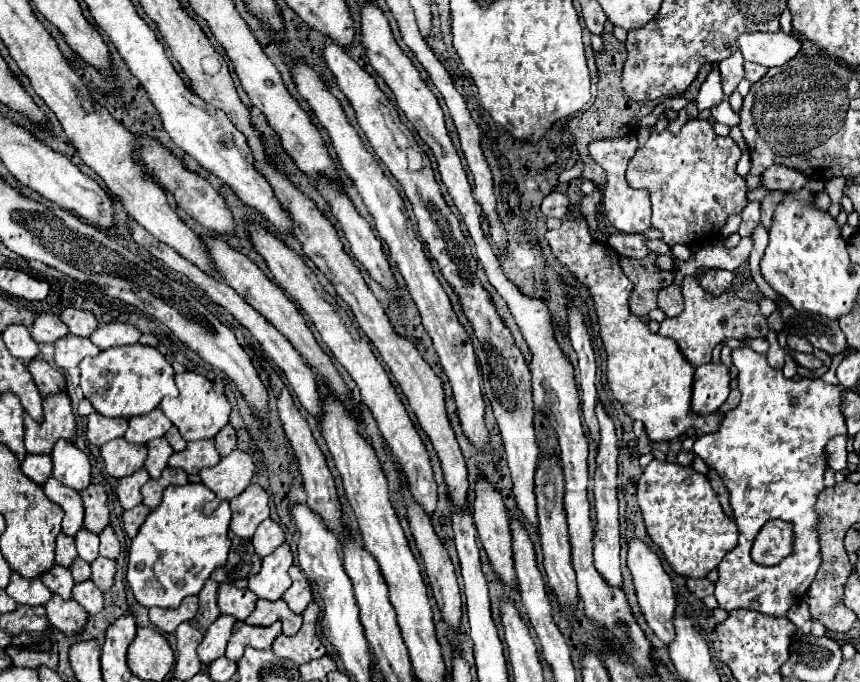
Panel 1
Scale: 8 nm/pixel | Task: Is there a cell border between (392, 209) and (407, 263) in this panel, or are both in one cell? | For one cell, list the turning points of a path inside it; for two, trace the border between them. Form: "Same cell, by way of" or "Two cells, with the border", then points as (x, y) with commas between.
Same cell, by way of (405, 236)

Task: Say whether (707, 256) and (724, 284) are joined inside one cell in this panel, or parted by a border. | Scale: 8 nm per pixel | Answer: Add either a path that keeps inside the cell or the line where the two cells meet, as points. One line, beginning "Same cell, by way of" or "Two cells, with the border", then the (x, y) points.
Two cells, with the border (695, 278), (697, 275), (707, 272), (711, 269), (724, 269), (727, 271), (733, 271)

